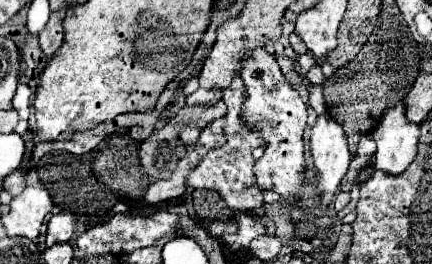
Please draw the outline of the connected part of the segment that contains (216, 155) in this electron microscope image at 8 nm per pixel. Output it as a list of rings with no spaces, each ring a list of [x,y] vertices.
[[[235,75],[231,85],[227,89],[223,89],[223,101],[227,105],[227,115],[223,117],[225,119],[225,125],[223,125],[225,143],[211,149],[205,157],[201,157],[199,165],[195,169],[191,169],[191,173],[187,175],[187,185],[191,189],[217,191],[225,199],[229,209],[233,209],[233,211],[249,211],[253,207],[263,205],[263,195],[257,189],[255,175],[253,175],[253,163],[257,161],[255,153],[263,145],[261,145],[261,139],[257,137],[257,133],[249,133],[249,129],[245,129],[245,125],[241,125],[239,109],[241,109],[243,93],[245,93],[245,89],[241,85],[241,77]]]

